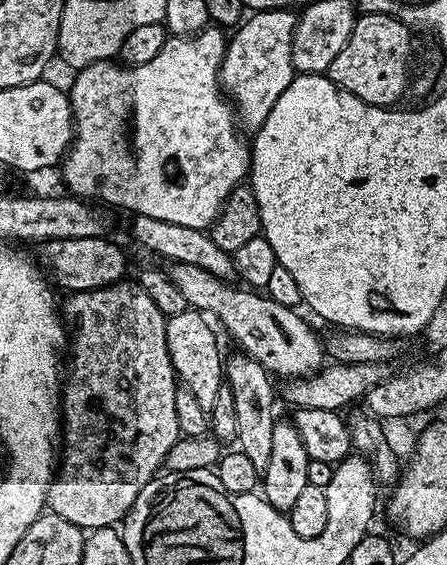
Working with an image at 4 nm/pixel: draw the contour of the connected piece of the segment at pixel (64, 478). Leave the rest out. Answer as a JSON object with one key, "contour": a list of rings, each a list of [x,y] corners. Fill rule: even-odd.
{"contour":[[[120,282],[111,284],[107,288],[98,288],[88,292],[72,292],[61,304],[61,315],[69,329],[69,356],[71,352],[71,369],[66,369],[65,379],[61,384],[61,455],[57,460],[57,471],[54,480],[47,486],[46,507],[53,514],[65,518],[65,522],[73,522],[84,530],[96,528],[109,528],[118,525],[131,511],[137,494],[150,480],[155,479],[157,473],[163,468],[165,458],[169,450],[179,441],[181,435],[177,426],[177,409],[173,403],[177,387],[177,377],[171,359],[169,358],[169,346],[167,345],[167,317],[157,310],[157,306],[149,299],[149,294],[141,290],[138,283]]]}

